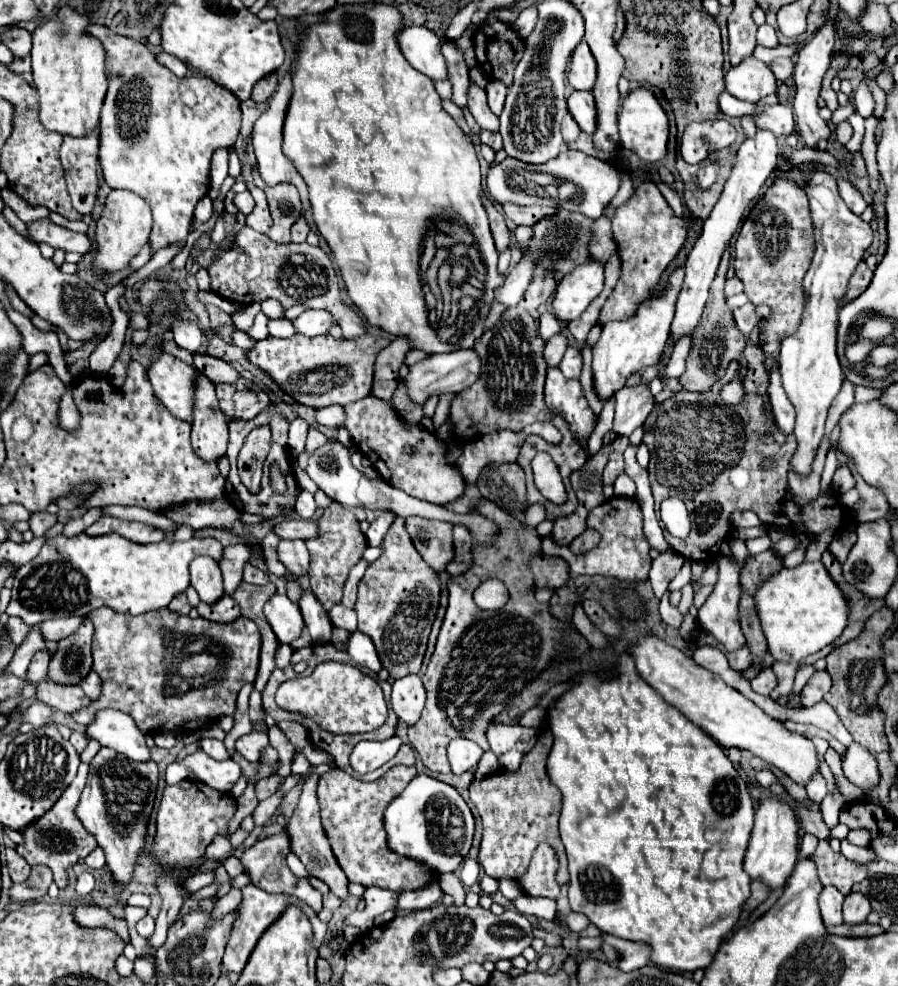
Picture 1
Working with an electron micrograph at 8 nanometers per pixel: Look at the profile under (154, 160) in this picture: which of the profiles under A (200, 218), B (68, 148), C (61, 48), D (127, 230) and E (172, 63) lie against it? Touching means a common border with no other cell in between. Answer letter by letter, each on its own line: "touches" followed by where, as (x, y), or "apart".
A: touches (194, 209)
B: touches (98, 149)
C: touches (104, 70)
D: touches (147, 205)
E: touches (167, 68)

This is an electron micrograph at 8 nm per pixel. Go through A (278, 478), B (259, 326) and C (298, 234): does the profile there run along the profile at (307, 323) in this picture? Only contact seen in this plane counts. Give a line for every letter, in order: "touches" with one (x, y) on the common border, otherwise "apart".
A: apart
B: apart
C: apart

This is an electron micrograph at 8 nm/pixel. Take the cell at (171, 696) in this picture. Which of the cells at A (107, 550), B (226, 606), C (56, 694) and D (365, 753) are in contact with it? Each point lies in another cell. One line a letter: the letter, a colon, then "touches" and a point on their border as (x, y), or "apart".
A: touches (124, 613)
B: touches (219, 621)
C: touches (80, 707)
D: apart

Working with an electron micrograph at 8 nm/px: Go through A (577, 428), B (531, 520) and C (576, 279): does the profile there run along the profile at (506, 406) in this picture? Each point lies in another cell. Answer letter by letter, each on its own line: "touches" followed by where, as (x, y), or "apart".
A: touches (557, 413)
B: touches (542, 505)
C: touches (555, 290)

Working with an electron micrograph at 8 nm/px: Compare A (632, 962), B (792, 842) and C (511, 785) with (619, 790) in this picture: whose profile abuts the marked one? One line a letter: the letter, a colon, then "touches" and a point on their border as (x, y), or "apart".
A: touches (633, 940)
B: touches (747, 844)
C: touches (561, 802)

